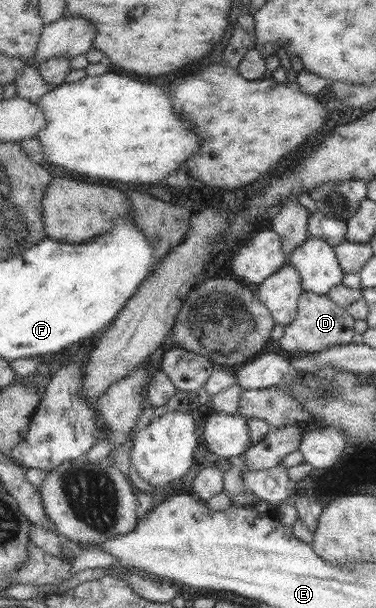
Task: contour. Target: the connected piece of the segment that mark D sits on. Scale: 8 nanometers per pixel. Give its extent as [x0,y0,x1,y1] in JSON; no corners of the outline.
[279,290,354,351]

